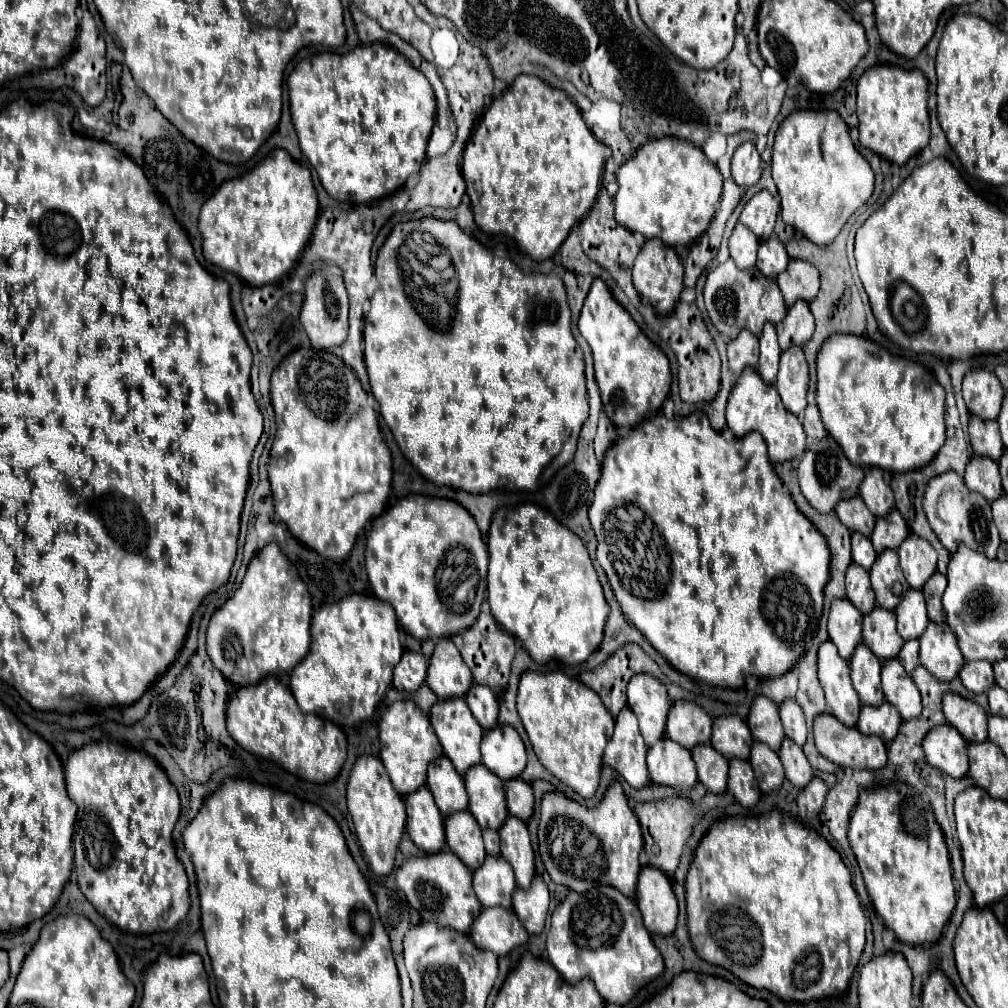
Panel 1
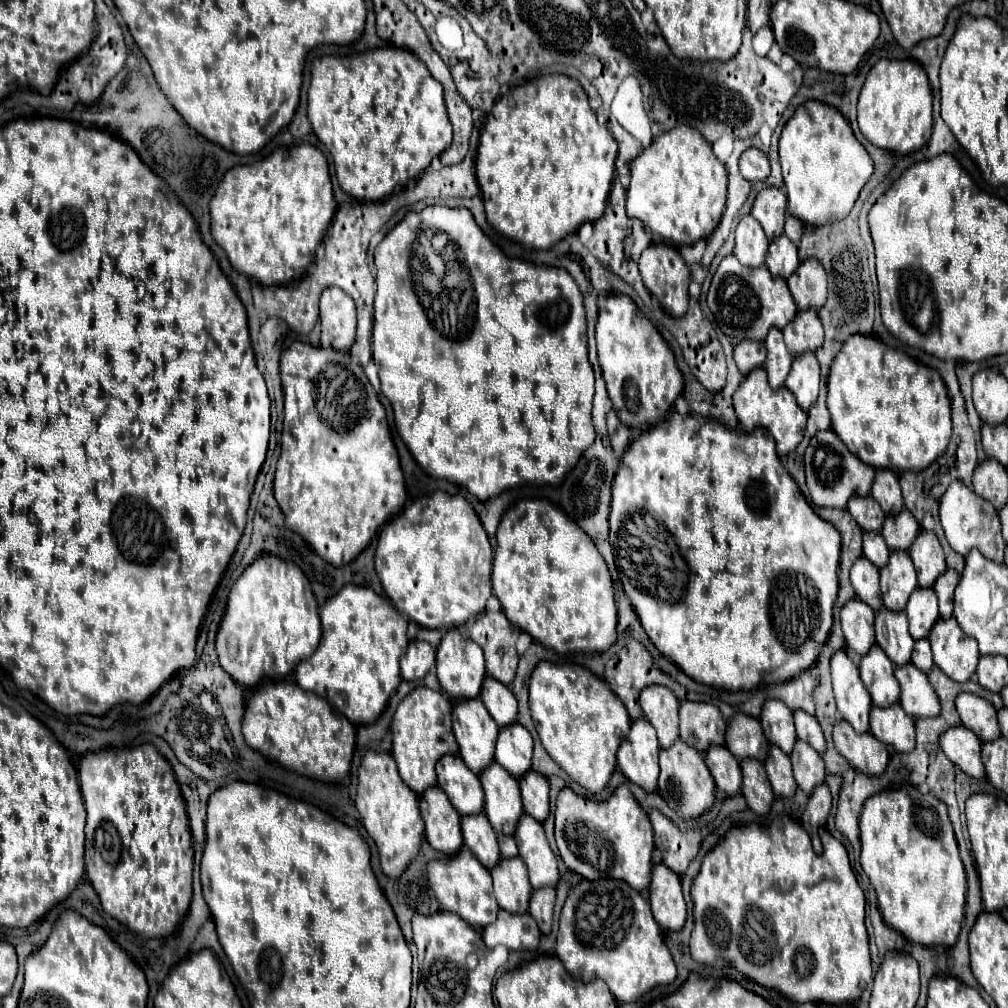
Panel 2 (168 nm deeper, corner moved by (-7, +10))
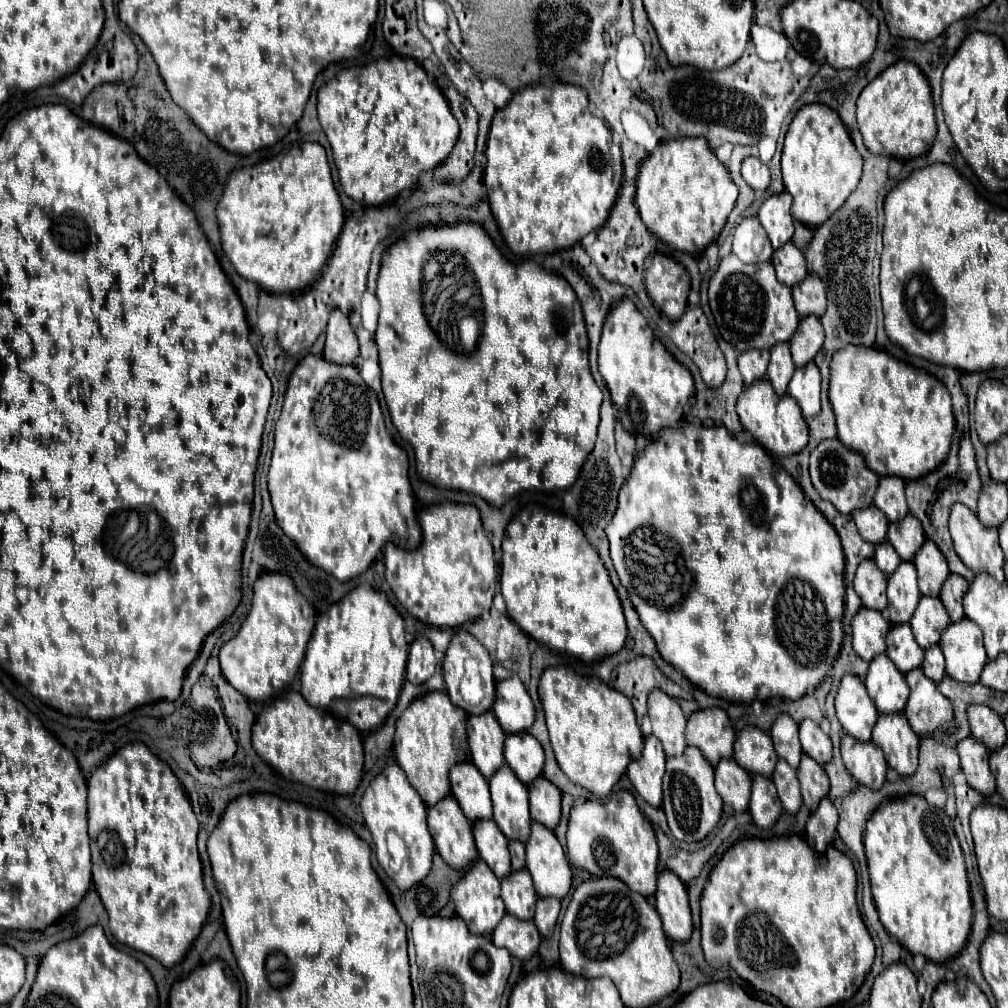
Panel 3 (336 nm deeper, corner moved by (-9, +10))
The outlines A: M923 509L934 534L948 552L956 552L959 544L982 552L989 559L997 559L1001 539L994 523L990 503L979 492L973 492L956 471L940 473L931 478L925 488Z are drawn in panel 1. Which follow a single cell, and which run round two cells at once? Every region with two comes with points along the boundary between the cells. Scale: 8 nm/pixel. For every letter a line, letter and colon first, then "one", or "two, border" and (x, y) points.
A: one

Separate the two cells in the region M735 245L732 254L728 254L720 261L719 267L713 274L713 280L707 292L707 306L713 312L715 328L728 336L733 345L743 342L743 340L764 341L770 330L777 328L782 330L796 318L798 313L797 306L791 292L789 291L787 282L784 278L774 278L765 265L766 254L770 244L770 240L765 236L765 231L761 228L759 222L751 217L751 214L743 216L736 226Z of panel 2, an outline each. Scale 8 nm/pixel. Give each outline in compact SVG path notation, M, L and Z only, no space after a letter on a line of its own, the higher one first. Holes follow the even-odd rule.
M749 214L741 218L736 228L732 253L739 263L749 268L765 265L770 240L759 222Z
M732 253L720 261L716 271L713 274L709 292L707 292L706 303L713 312L713 316L715 316L713 323L715 328L721 331L723 335L728 336L733 345L743 342L743 340L764 341L770 330L777 328L777 330L783 331L784 327L787 327L788 323L796 318L798 310L791 297L787 282L784 278L771 276L766 265L756 266L755 268L743 266Z

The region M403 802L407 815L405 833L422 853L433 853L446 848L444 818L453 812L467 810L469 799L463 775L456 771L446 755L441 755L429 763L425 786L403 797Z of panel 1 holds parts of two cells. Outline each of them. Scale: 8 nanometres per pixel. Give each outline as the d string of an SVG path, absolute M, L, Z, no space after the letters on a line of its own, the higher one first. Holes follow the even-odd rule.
M446 755L438 756L429 763L425 786L441 815L446 817L468 809L469 799L463 775L456 771Z
M426 786L417 788L416 791L403 797L406 811L406 824L405 833L412 842L420 848L422 853L433 853L442 851L446 848L445 845L445 830L444 830L444 818L441 815L440 809L437 808L431 792L428 791Z

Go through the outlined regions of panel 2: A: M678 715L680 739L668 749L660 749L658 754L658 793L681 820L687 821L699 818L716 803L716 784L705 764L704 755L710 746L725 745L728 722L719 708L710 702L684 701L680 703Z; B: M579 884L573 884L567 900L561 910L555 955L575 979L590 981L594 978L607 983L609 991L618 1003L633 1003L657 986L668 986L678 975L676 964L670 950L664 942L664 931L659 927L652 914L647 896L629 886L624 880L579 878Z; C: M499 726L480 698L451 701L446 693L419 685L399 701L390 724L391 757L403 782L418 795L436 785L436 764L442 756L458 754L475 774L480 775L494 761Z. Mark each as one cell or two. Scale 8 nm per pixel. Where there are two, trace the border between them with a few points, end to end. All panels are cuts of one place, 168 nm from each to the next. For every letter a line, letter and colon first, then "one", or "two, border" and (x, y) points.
A: two, border (680, 739), (692, 745), (703, 755)
B: one
C: two, border (454, 701), (452, 705), (452, 732), (458, 746), (458, 753)

